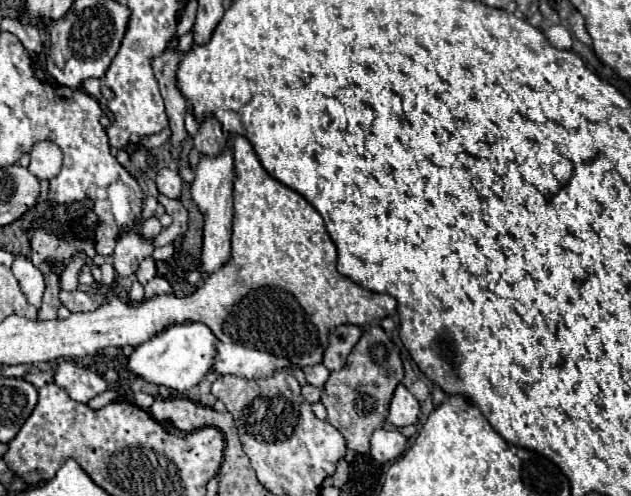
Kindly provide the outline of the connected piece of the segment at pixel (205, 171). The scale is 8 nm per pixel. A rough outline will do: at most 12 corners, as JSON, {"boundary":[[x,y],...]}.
{"boundary":[[203,156],[191,196],[205,218],[199,272],[231,258],[233,156]]}

